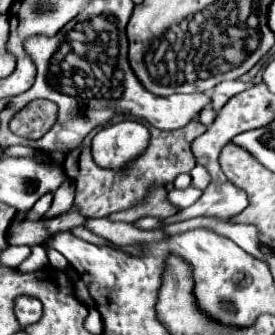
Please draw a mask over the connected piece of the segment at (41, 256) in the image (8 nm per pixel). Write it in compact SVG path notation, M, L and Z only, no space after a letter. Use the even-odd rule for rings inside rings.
M33 246L31 256L17 266L17 272L35 272L35 270L43 270L47 266L49 266L47 248L45 246Z

